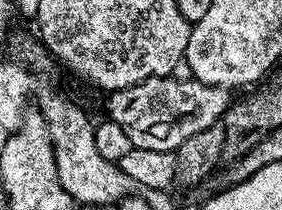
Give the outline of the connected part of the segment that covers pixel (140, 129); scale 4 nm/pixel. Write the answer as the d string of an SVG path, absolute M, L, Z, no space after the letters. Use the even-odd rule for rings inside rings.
M178 77L145 79L131 87L109 92L106 111L110 114L107 115L109 122L124 129L131 147L175 152L188 137L202 133L221 120L231 105L230 95L227 88L204 85L193 77L186 77L183 83Z

